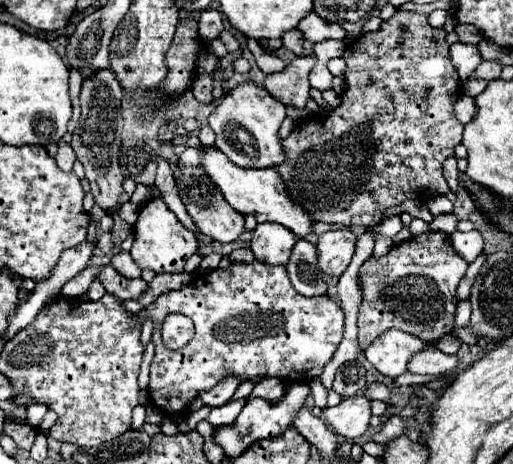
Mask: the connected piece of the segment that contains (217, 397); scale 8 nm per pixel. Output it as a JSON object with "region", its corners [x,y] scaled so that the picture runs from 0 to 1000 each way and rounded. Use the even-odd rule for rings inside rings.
{"region":[[[439,815],[431,819],[431,828],[423,828],[419,836],[404,841],[404,845],[388,845],[384,858],[396,862],[404,875],[435,875],[439,866],[450,862],[454,841],[466,832],[462,815]]]}

